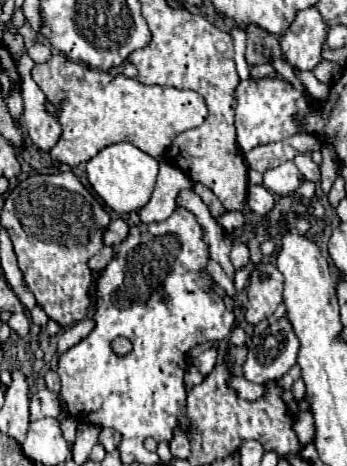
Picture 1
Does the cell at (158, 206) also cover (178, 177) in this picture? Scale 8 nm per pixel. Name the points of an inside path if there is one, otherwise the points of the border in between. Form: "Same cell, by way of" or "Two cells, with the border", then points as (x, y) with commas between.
Same cell, by way of (163, 191)

